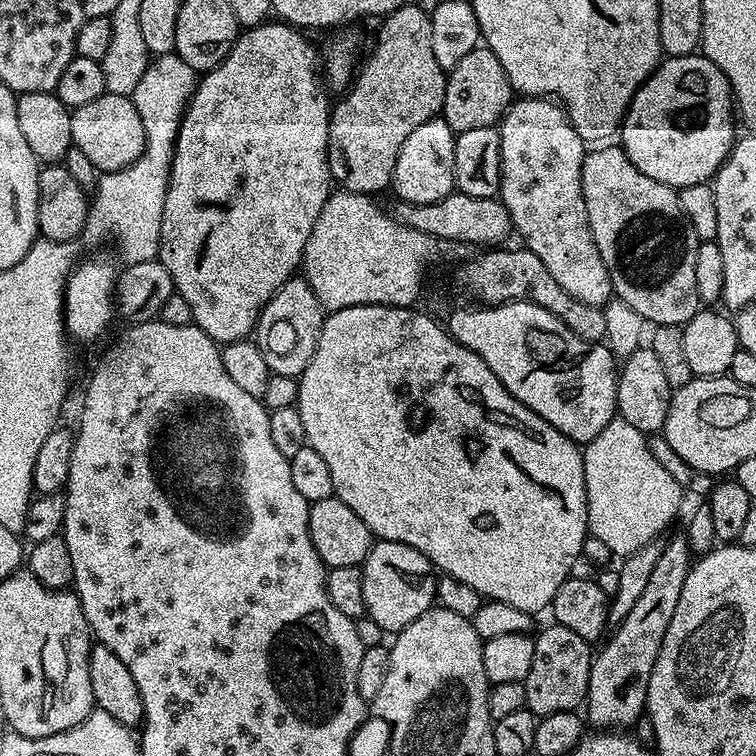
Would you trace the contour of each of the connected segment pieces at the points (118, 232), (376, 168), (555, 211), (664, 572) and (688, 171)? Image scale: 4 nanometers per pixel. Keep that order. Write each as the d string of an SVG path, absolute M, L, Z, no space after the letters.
M169 54L149 59L146 74L142 74L131 95L138 110L138 118L142 118L144 152L129 168L105 172L97 179L94 185L96 196L94 192L82 233L86 247L92 248L102 240L116 235L125 265L150 262L159 257L162 210L166 210L172 151L188 99L194 94L197 83L197 72L182 62L180 56Z
M409 2L396 8L379 21L380 29L376 32L376 45L372 53L359 65L350 87L343 93L340 101L335 101L330 112L328 126L328 165L333 181L343 191L377 194L392 183L394 166L398 162L398 150L406 142L411 132L422 122L435 120L444 111L446 98L446 69L438 66L434 58L434 46L430 46L431 15Z
M552 98L513 99L512 103L508 105L508 111L500 119L498 127L500 129L500 153L502 154L502 178L500 179L498 199L504 203L510 214L515 235L517 237L520 235L524 239L521 240L523 247L527 248L529 252L538 254L538 258L542 258L542 266L546 266L546 270L550 270L554 282L558 282L558 286L562 286L562 290L566 290L566 294L578 298L578 302L586 302L586 306L603 308L609 300L613 299L614 293L610 274L606 270L606 262L602 262L602 254L598 254L598 246L594 246L594 234L590 234L590 222L586 218L586 198L582 198L582 162L586 155L586 141L580 137L578 130L574 130L574 126L568 120L568 113Z
M687 535L665 539L663 546L638 602L634 602L630 614L615 625L616 629L611 629L610 635L599 645L601 648L593 655L586 701L586 720L593 729L628 730L639 716L641 719L645 715L650 674L654 674L654 662L658 662L658 650L662 650L666 626L670 626L670 618L674 618L674 606L678 606L678 598L682 598L686 574L694 563Z
M703 54L667 57L648 75L648 81L634 94L624 122L618 129L618 144L626 158L654 182L662 182L674 189L707 184L715 176L722 162L730 154L734 97L726 74Z

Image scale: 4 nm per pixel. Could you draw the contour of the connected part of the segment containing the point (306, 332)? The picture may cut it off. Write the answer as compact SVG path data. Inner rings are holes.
M303 278L287 280L274 293L261 310L254 329L254 343L260 348L262 358L266 358L269 373L299 377L312 360L325 315L326 309Z

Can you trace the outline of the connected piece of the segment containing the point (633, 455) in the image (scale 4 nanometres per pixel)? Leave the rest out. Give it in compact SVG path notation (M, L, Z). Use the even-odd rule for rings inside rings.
M613 418L598 434L598 438L589 440L582 448L584 454L584 473L586 474L586 498L588 499L588 527L591 535L606 542L610 550L620 558L653 543L659 532L664 531L668 523L680 512L680 499L686 492L669 474L662 462L654 458L648 449L648 436L634 430L630 422Z

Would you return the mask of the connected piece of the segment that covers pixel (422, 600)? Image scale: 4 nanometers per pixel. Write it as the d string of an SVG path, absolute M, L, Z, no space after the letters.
M377 539L370 554L366 554L360 573L362 598L366 598L366 614L374 618L378 626L382 626L385 634L402 631L410 626L410 622L414 622L414 618L433 607L438 576L426 554L414 550L414 546Z

